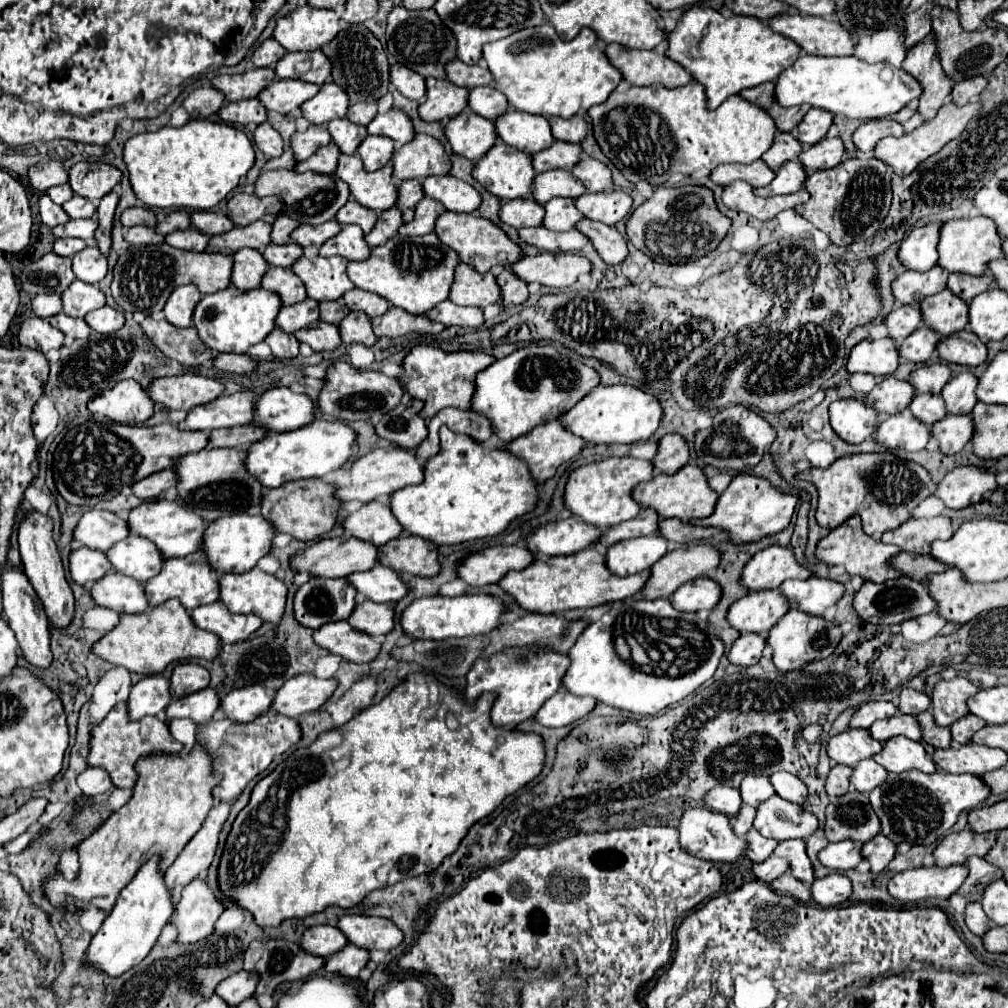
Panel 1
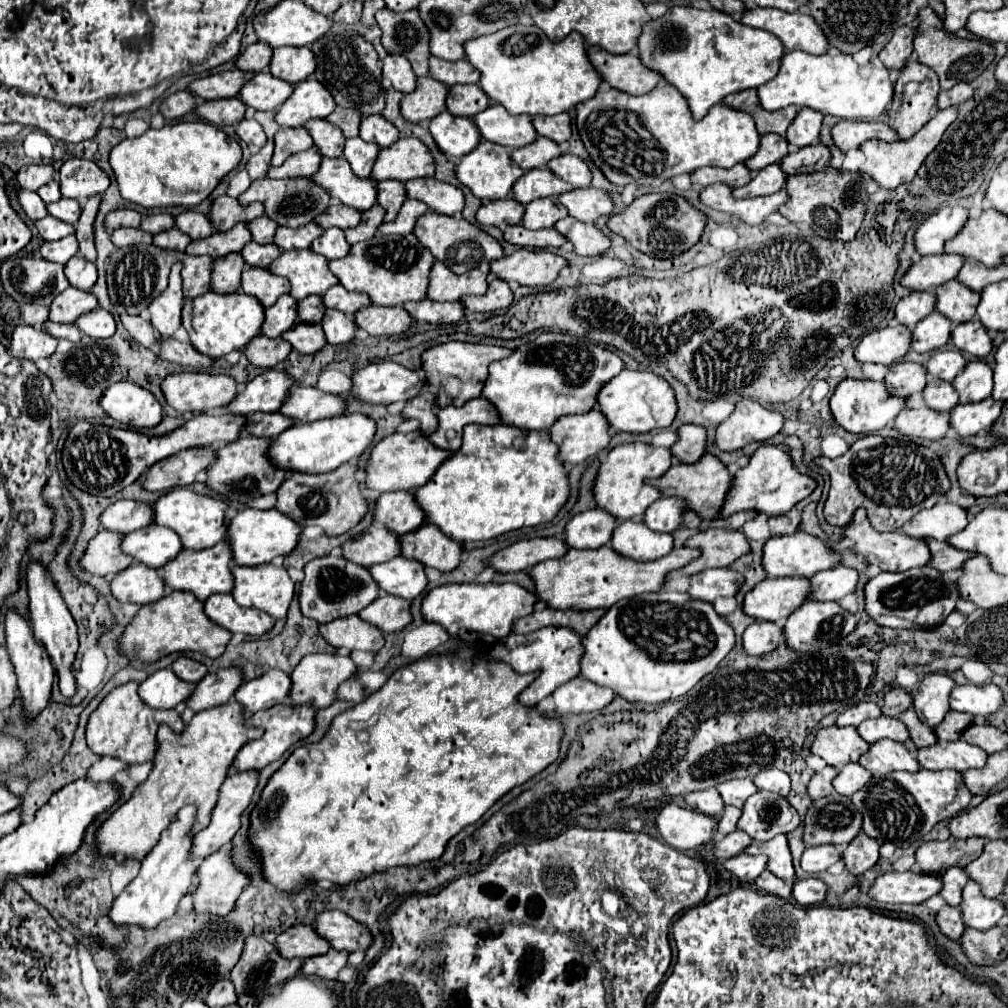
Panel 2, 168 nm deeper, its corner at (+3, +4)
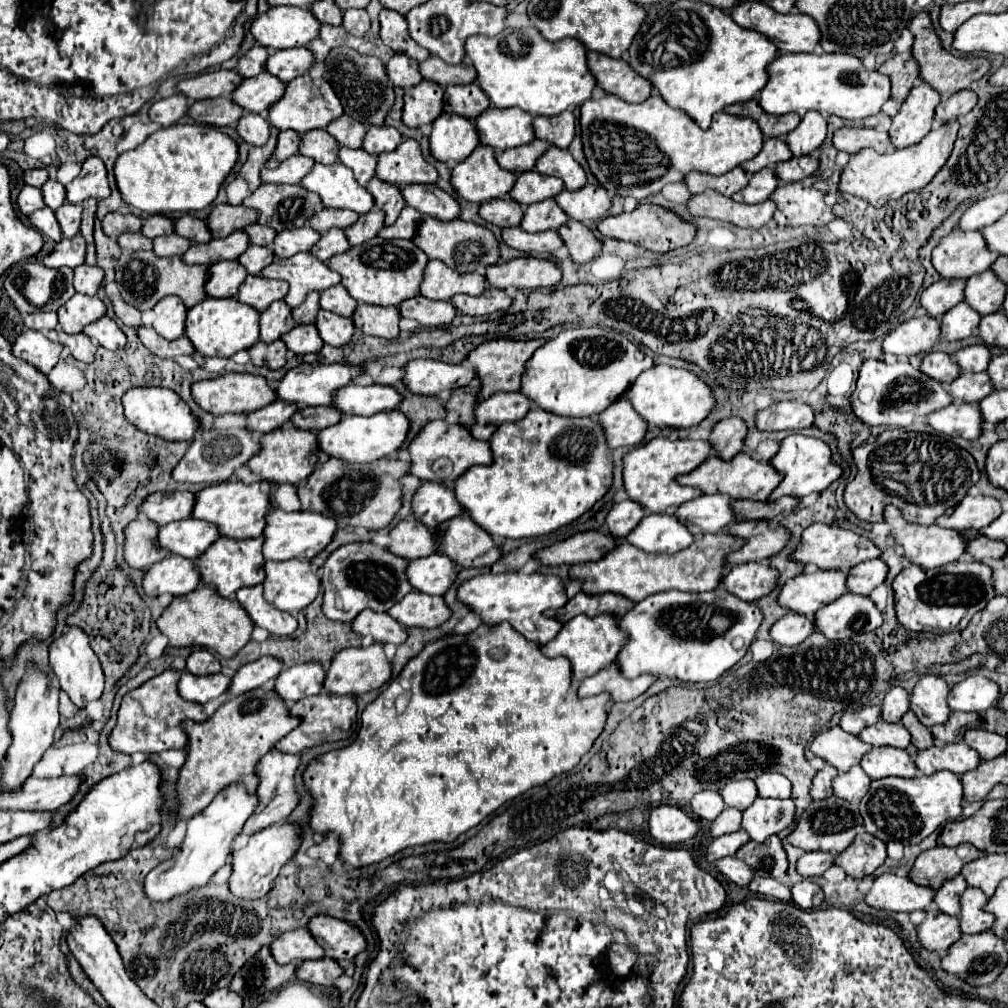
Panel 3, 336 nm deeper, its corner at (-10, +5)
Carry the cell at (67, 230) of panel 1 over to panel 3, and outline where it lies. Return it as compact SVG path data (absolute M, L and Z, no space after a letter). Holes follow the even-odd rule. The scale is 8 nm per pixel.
M41 208L37 212L33 212L29 216L31 224L43 234L43 236L49 236L51 240L59 242L63 238L63 232L59 230L59 222L55 222L55 214L53 210L47 210L47 208Z

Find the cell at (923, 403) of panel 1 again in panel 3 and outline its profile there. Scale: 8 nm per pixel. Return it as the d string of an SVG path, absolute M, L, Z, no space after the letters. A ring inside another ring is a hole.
M985 372L981 374L961 374L949 384L949 392L953 400L959 402L979 402L987 394L991 394L993 384L989 382L989 376Z

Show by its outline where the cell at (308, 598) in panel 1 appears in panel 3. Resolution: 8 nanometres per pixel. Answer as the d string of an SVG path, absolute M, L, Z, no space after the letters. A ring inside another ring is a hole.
M355 542L337 548L323 566L323 614L331 620L351 622L365 608L387 612L395 602L413 590L405 576L407 564L409 562L405 558L399 558L371 542Z

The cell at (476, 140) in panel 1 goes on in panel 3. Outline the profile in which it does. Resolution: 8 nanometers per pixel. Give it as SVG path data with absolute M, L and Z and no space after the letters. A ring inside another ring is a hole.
M441 114L429 134L431 154L449 164L459 164L463 158L469 158L479 146L479 136L473 124L475 122L469 118L459 118L457 114Z

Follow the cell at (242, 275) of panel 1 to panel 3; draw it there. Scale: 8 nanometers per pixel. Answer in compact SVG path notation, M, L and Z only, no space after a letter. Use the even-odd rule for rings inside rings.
M227 260L227 262L217 262L215 266L209 266L209 276L207 276L207 296L213 298L231 298L237 294L239 286L245 282L247 270L239 266L239 260Z

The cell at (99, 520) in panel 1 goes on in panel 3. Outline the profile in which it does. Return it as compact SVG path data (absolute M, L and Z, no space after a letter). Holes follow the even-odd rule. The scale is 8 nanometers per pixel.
M155 492L139 504L139 514L147 516L151 522L185 520L191 516L193 498L195 498L193 492L167 492L167 494Z

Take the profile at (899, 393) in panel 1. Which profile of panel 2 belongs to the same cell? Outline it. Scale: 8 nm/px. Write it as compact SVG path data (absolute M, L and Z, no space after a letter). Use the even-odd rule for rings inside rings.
M900 361L890 367L890 373L884 381L896 395L910 397L912 393L918 393L926 387L926 367L918 363Z

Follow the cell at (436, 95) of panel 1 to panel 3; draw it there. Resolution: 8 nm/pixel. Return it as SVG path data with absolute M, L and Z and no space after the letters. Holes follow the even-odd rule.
M419 82L419 86L413 86L405 90L405 106L403 106L403 122L407 126L423 126L429 122L435 122L443 114L443 88L435 86L435 82Z

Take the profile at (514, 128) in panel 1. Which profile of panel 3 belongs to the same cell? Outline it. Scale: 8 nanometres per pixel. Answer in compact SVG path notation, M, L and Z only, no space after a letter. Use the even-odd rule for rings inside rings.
M493 106L475 120L475 126L479 130L481 144L489 144L495 152L503 152L535 140L531 122L533 116L525 110L495 110Z

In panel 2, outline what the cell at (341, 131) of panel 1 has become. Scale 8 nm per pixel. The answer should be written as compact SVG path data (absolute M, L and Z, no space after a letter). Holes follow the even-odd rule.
M314 119L314 121L306 123L304 127L312 135L314 147L318 149L318 153L322 157L340 157L342 155L342 147L344 147L346 139L342 139L342 131L338 131L336 125L328 123L326 119Z

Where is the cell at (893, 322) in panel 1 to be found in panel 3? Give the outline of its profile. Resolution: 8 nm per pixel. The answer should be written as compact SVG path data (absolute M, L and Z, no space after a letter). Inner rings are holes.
M937 280L921 294L921 306L931 318L941 318L947 310L963 300L963 280Z

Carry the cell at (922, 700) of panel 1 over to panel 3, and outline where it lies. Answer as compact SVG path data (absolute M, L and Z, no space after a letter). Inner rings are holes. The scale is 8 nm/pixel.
M895 686L887 692L881 708L881 718L887 722L899 722L899 718L909 710L909 692L901 686Z

